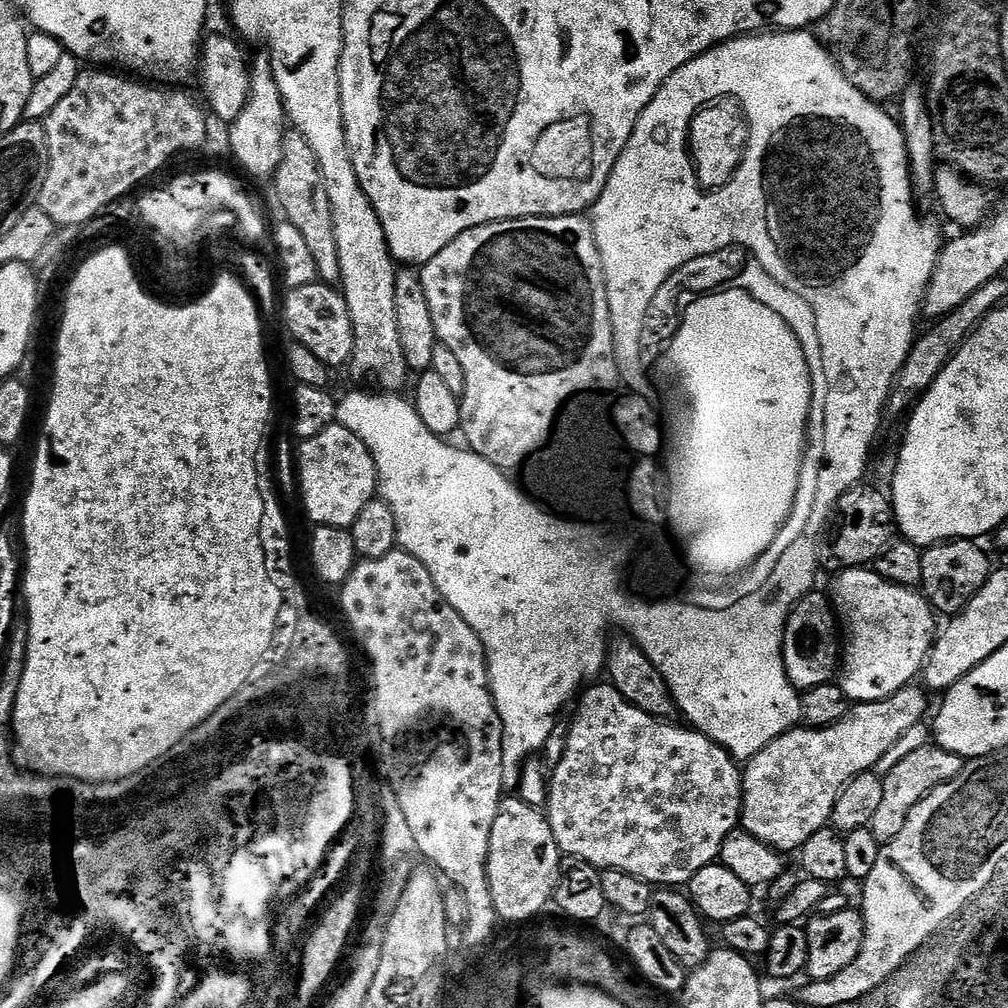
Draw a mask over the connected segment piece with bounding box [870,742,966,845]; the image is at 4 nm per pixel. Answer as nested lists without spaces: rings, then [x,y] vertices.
[[[935,742],[913,750],[903,762],[898,762],[898,766],[890,770],[890,774],[883,776],[882,803],[870,825],[874,838],[881,845],[898,838],[898,834],[902,834],[902,828],[906,826],[906,818],[910,818],[910,810],[914,810],[914,806],[918,806],[918,802],[922,802],[922,798],[926,798],[938,786],[951,782],[962,771],[965,763],[965,757],[941,748]]]

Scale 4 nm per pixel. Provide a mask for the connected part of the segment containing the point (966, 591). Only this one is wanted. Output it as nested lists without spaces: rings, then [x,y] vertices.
[[[947,540],[944,544],[934,544],[931,548],[923,549],[922,591],[941,617],[951,618],[966,610],[974,594],[986,586],[988,577],[994,571],[994,564],[988,561],[987,554],[980,546],[974,540]]]

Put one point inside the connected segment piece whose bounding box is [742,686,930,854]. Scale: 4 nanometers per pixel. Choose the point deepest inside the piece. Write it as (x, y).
(790, 788)

